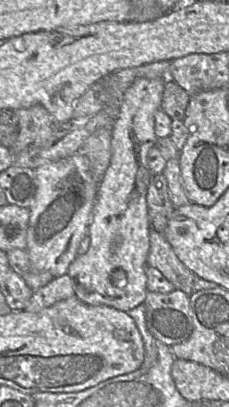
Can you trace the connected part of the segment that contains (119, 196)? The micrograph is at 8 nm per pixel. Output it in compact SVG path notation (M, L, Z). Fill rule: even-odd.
M136 79L124 92L119 113L111 125L111 159L98 186L88 228L90 246L87 253L77 256L67 271L72 280L75 297L85 304L109 306L126 313L144 305L147 294L145 269L151 230L146 195L152 175L147 165L147 154L157 139L154 132L154 115L160 108L164 86L163 79Z

